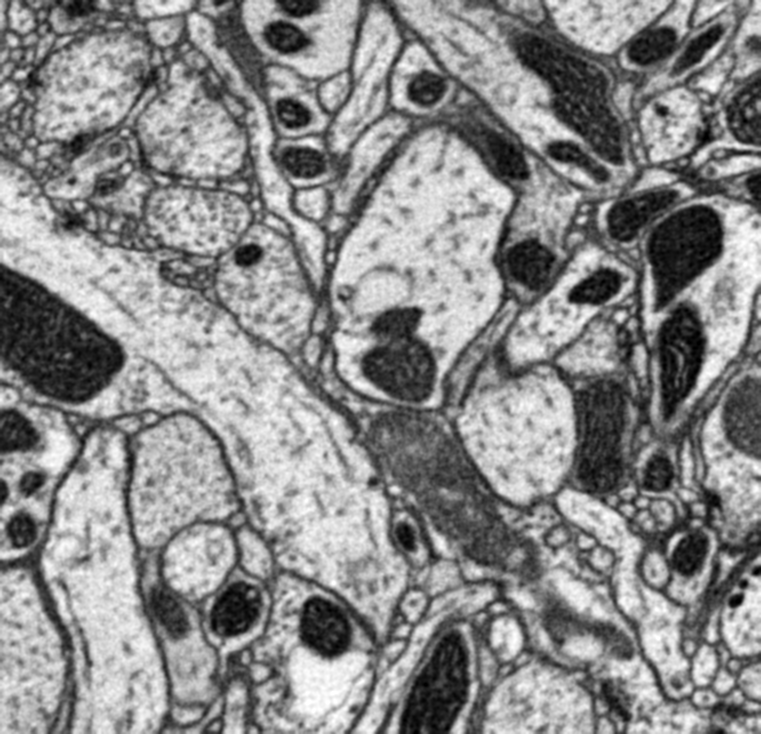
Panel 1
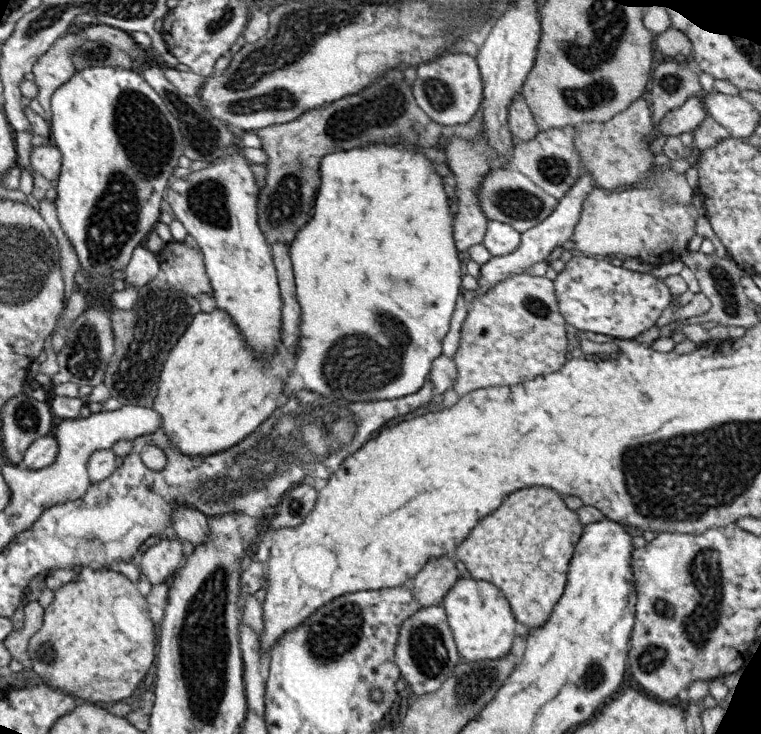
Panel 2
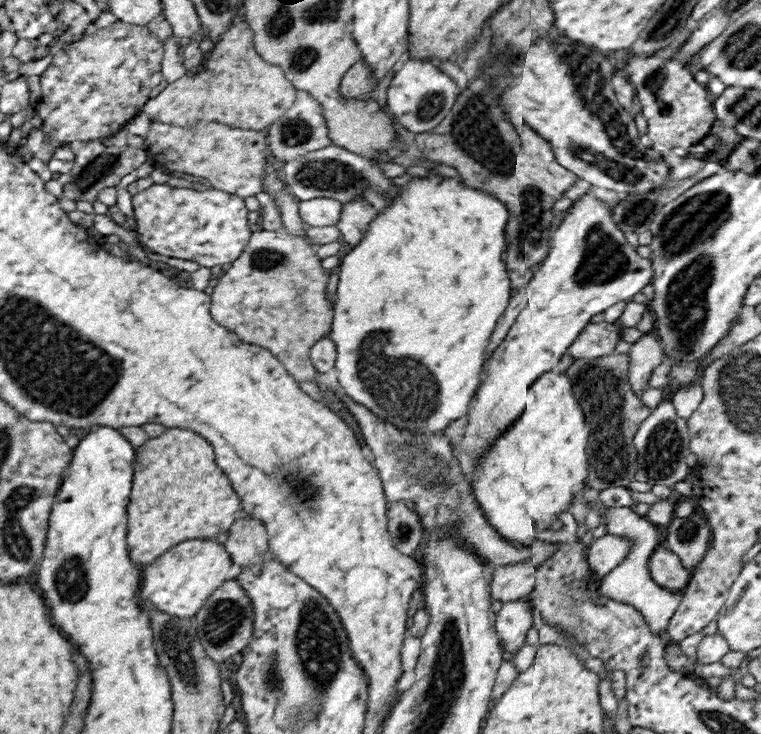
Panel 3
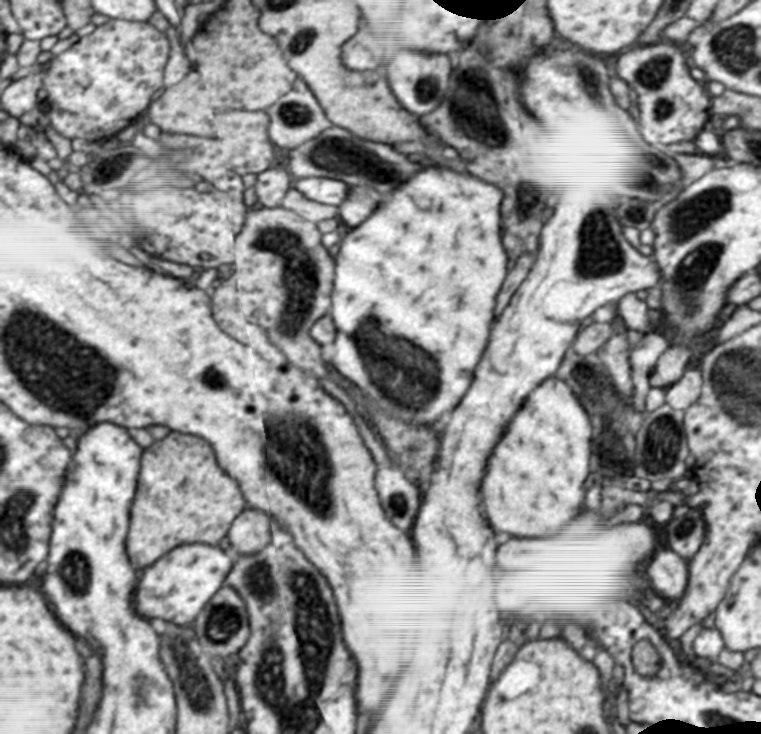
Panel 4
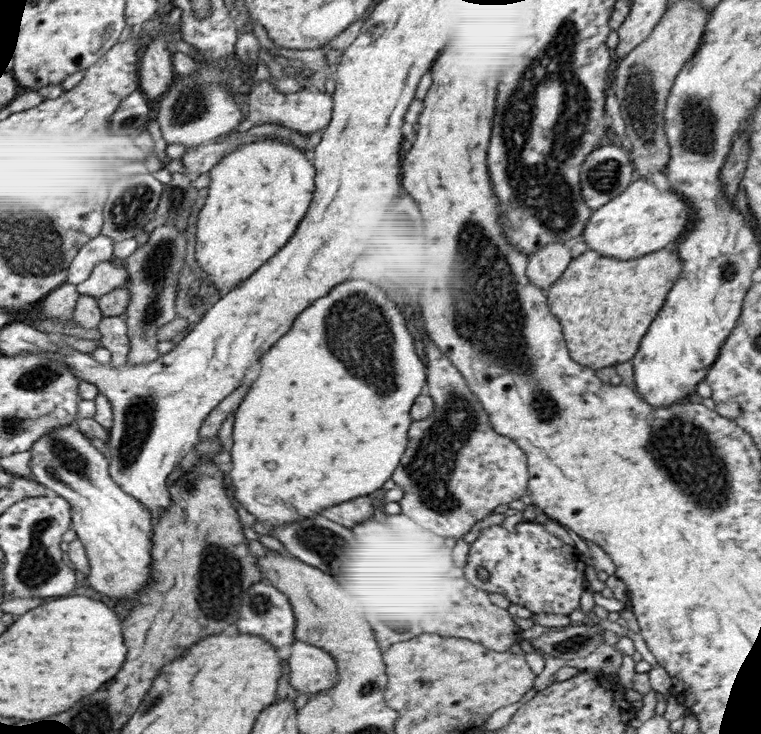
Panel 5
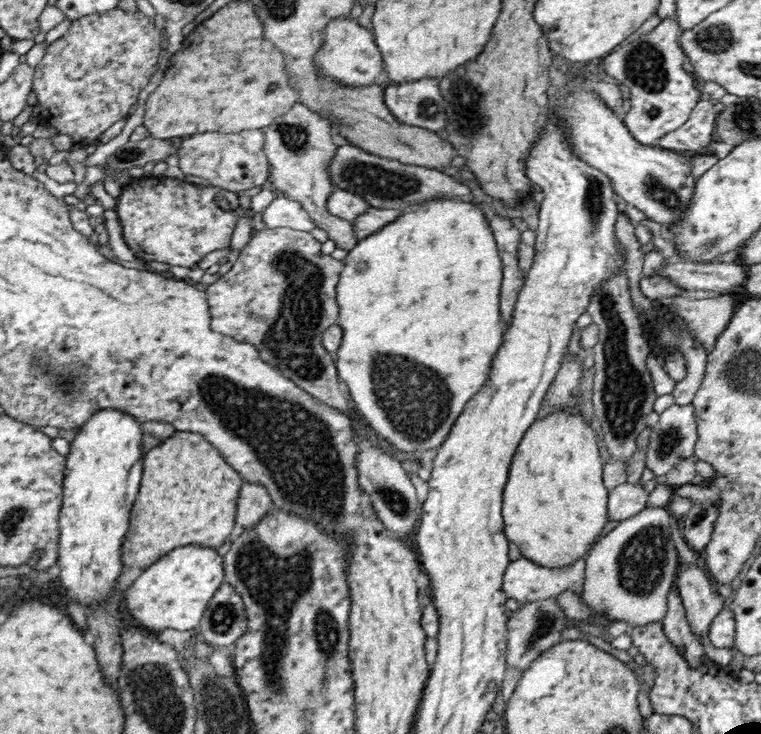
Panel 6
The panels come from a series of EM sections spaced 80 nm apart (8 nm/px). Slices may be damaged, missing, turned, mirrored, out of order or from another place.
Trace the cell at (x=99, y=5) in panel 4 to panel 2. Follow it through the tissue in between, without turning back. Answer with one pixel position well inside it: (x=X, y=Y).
(x=737, y=115)

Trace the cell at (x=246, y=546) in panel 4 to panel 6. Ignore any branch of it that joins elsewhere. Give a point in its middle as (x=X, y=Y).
(x=254, y=502)

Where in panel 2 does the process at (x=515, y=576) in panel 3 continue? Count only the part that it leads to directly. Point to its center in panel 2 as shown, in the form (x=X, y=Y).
(x=191, y=524)

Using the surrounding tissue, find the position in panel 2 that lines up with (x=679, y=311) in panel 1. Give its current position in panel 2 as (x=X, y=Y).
(x=124, y=203)

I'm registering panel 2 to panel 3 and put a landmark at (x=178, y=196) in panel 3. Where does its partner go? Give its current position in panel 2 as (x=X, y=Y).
(x=635, y=276)

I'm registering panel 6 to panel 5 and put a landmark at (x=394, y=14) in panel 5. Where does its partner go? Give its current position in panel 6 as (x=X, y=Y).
(x=478, y=707)

